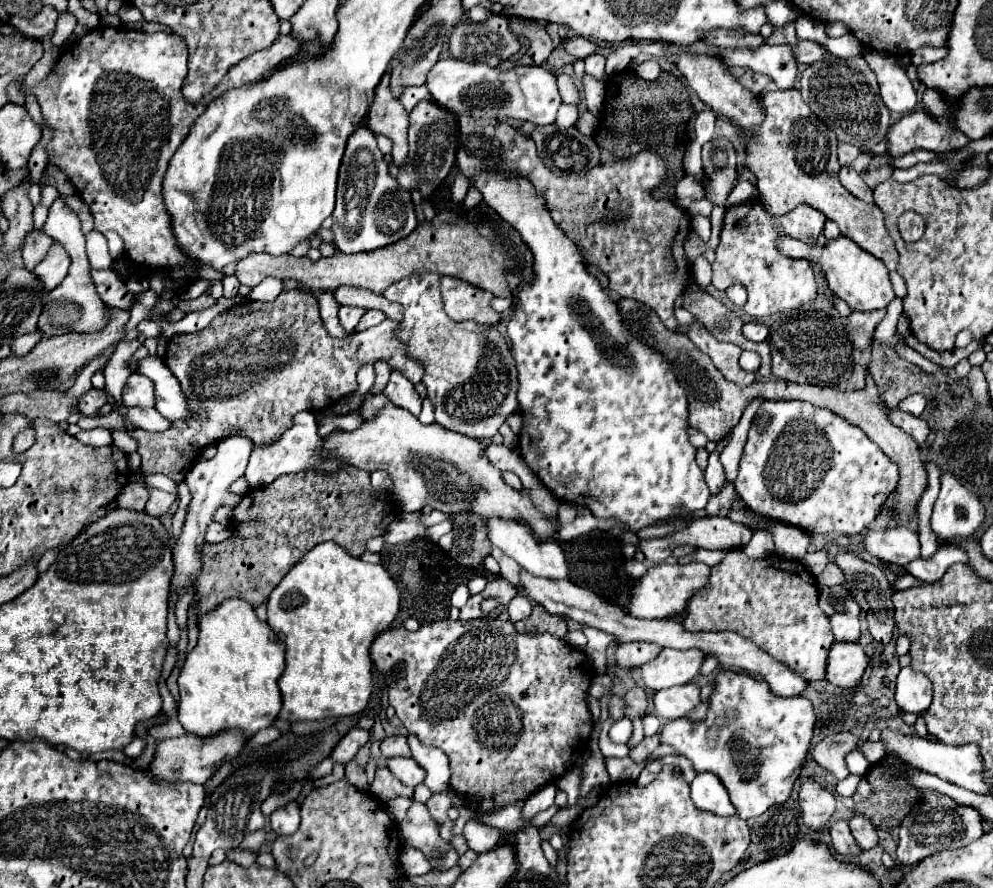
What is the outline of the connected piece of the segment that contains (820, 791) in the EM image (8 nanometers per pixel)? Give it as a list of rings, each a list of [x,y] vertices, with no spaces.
[[[801,777],[799,803],[803,809],[803,821],[809,829],[823,829],[835,811],[833,793],[811,777]]]

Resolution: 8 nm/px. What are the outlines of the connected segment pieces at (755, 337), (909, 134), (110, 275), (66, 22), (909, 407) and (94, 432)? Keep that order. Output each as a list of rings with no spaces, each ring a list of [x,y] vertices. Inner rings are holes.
[[[745,323],[745,325],[743,325],[743,335],[745,335],[749,341],[765,341],[765,337],[767,337],[767,327],[765,327],[765,325],[759,325],[759,323]]]
[[[927,111],[907,113],[901,121],[889,129],[889,153],[893,157],[903,157],[915,149],[927,151],[955,151],[969,143],[961,131],[949,123],[939,123]]]
[[[91,269],[91,277],[97,285],[97,293],[107,307],[129,309],[133,303],[133,293],[125,287],[125,283],[113,273],[113,269]]]
[[[61,11],[59,21],[57,21],[57,29],[55,29],[53,37],[51,37],[51,43],[55,47],[61,47],[65,43],[65,39],[73,33],[75,27],[77,27],[77,17],[73,13],[69,13],[69,11]]]
[[[922,394],[911,395],[910,399],[903,399],[903,401],[899,403],[899,407],[901,407],[903,411],[911,413],[911,415],[915,415],[915,417],[919,417],[919,415],[923,413],[925,406],[926,399]]]
[[[91,429],[91,431],[81,431],[75,435],[81,443],[91,445],[91,447],[101,447],[101,445],[111,445],[111,433],[107,429]]]

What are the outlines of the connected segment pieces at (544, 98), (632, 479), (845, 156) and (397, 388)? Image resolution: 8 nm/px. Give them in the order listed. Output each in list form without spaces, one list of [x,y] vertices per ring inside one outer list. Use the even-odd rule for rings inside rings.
[[[441,59],[429,71],[427,89],[433,99],[455,115],[473,115],[477,119],[517,119],[535,125],[549,125],[555,121],[561,97],[555,85],[555,75],[539,65],[517,65],[501,71],[487,63],[467,63],[459,59]]]
[[[485,173],[485,177],[477,177],[475,187],[481,191],[485,203],[489,207],[493,207],[507,223],[511,223],[521,233],[523,241],[531,247],[533,257],[535,257],[535,281],[529,287],[525,287],[523,291],[519,291],[519,301],[513,307],[511,321],[507,327],[507,335],[511,339],[513,359],[515,359],[517,371],[519,371],[517,399],[519,399],[519,413],[523,417],[523,429],[519,435],[519,449],[521,449],[523,461],[541,479],[541,483],[553,491],[553,495],[559,501],[573,505],[573,507],[587,507],[593,511],[593,515],[601,517],[601,519],[615,517],[615,519],[627,523],[631,531],[639,531],[655,521],[663,521],[663,519],[671,517],[675,507],[681,507],[683,511],[703,509],[711,493],[709,493],[709,487],[703,479],[703,471],[695,463],[695,447],[689,443],[689,437],[685,433],[685,429],[687,429],[687,397],[685,397],[685,391],[681,389],[681,385],[677,383],[673,371],[669,369],[671,365],[663,359],[663,355],[653,353],[643,341],[629,335],[627,327],[621,321],[621,315],[617,311],[615,301],[611,301],[609,295],[599,287],[599,281],[587,273],[579,249],[553,223],[551,215],[545,209],[545,201],[541,201],[541,197],[537,197],[537,193],[533,193],[533,187],[529,185],[529,181],[517,177],[515,173]]]
[[[839,143],[839,163],[841,165],[851,165],[857,155],[859,155],[859,149],[855,145],[849,145],[849,143]]]
[[[397,369],[391,371],[389,383],[383,389],[383,393],[389,397],[389,401],[397,407],[403,407],[407,411],[411,411],[415,417],[419,417],[421,413],[421,397],[415,391],[415,385]]]

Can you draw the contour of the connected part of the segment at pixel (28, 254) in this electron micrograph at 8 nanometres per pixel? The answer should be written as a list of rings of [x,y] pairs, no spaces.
[[[31,231],[21,249],[25,269],[33,271],[43,261],[43,257],[47,255],[49,249],[51,249],[51,237],[45,237],[43,231]]]

